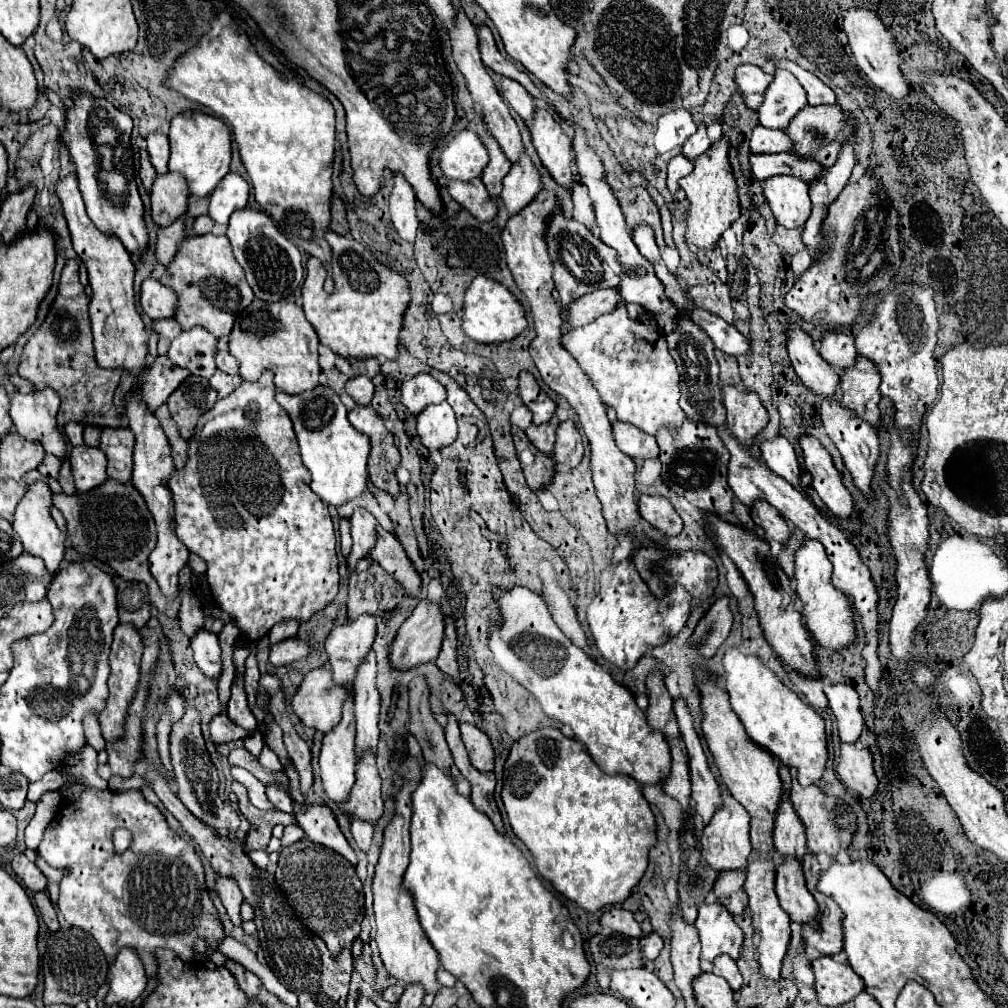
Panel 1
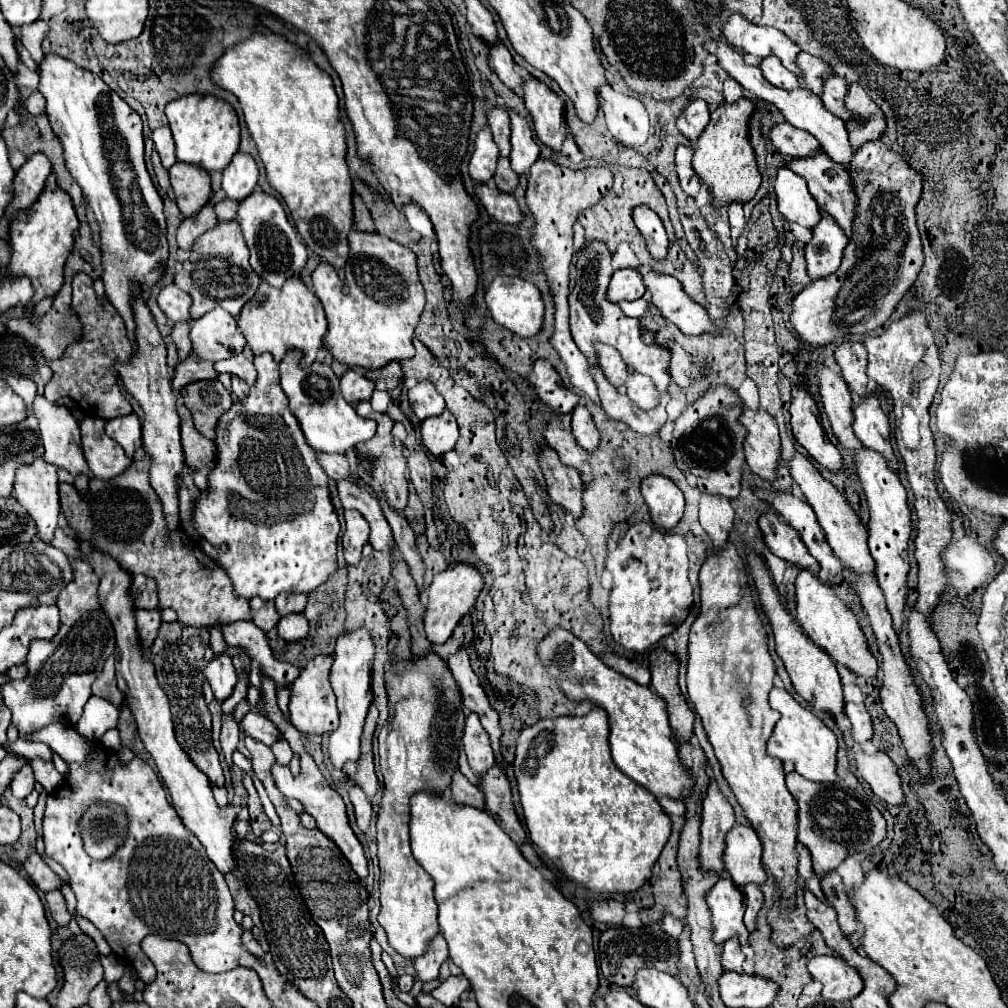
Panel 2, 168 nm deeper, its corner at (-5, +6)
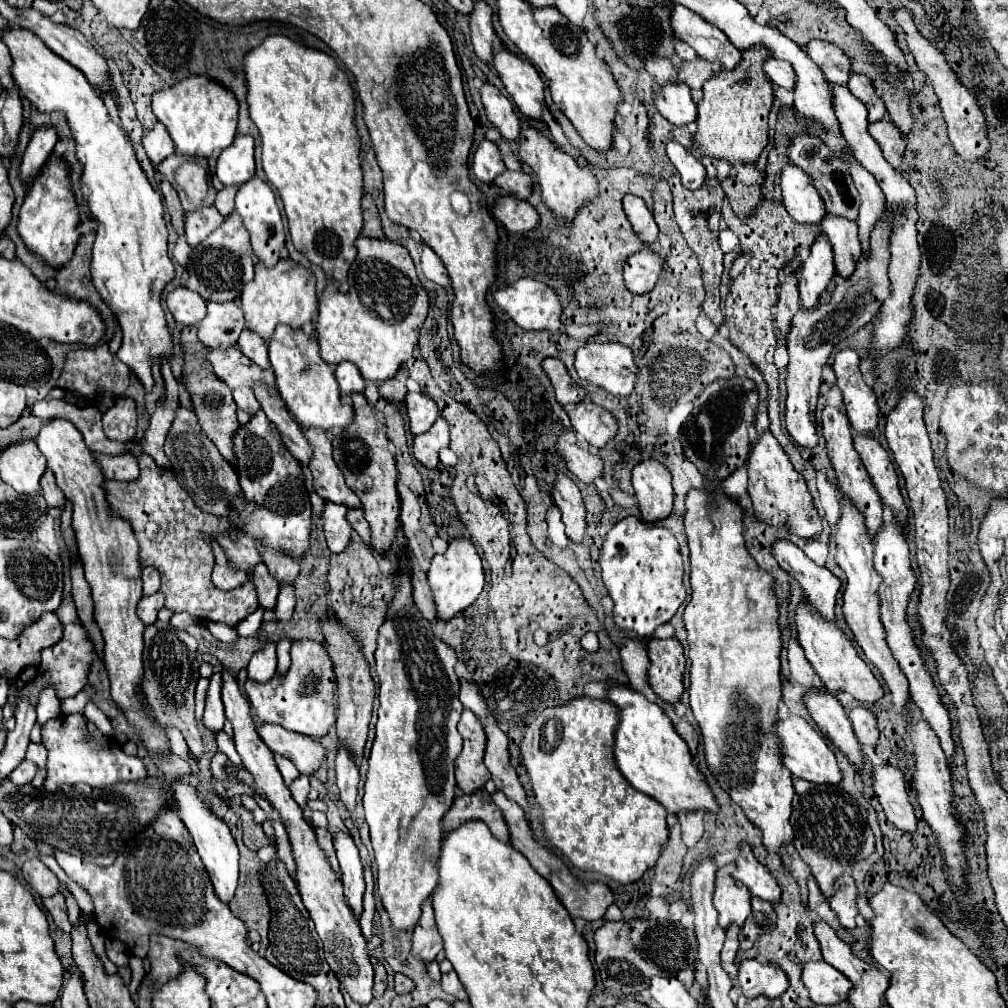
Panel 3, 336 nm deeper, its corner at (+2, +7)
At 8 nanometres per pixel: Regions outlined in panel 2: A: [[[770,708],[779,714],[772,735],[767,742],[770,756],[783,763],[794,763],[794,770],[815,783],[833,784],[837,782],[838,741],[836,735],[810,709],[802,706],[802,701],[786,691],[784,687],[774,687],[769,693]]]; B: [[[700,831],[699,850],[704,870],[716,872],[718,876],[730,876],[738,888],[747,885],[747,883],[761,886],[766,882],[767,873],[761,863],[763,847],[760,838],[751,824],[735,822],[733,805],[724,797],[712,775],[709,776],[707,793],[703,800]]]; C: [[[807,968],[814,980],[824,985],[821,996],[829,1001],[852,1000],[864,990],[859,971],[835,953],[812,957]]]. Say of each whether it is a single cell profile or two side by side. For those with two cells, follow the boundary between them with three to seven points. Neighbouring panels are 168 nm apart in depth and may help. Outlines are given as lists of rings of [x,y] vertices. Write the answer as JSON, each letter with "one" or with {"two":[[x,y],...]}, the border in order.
{"A":"one","B":{"two":[[735,822],[725,835],[720,857],[726,874]]},"C":"one"}

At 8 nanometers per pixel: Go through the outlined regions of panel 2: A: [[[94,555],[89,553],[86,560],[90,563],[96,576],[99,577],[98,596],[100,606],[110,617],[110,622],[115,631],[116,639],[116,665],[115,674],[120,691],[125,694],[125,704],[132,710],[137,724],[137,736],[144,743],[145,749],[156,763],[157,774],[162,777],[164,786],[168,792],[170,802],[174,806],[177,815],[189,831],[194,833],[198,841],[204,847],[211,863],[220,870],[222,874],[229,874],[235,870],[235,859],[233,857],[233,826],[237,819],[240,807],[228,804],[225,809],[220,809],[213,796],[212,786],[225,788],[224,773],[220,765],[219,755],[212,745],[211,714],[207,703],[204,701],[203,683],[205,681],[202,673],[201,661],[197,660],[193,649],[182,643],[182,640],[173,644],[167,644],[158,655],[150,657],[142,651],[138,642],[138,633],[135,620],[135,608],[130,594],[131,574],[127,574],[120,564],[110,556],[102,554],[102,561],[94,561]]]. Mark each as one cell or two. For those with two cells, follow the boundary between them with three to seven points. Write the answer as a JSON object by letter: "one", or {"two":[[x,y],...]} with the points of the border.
{"A":{"two":[[152,657],[155,676],[169,699],[175,739],[206,776],[211,786]]}}

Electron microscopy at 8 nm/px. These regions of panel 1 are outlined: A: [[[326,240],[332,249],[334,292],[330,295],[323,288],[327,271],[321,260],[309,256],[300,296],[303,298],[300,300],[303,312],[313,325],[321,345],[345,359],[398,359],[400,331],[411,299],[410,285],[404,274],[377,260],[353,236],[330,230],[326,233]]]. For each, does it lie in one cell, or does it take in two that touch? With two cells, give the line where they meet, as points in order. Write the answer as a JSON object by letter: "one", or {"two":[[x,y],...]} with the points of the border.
{"A":"one"}

